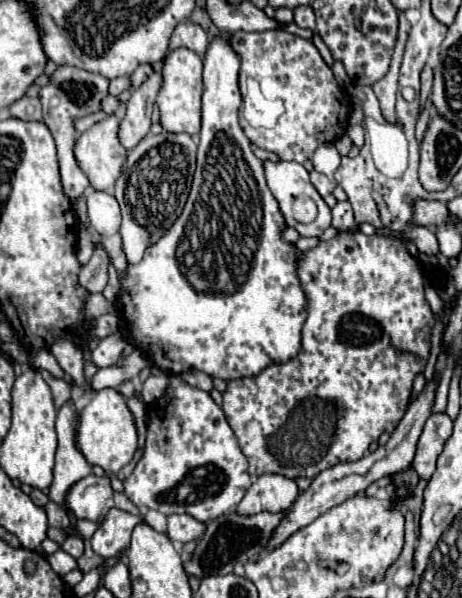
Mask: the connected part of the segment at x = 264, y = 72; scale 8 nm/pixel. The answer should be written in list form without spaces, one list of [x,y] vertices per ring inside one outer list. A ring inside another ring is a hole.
[[[284,30],[236,32],[232,34],[232,46],[242,58],[240,82],[246,82],[248,78],[258,80],[262,94],[282,98],[286,108],[278,124],[270,130],[252,128],[244,118],[240,118],[240,124],[252,144],[274,152],[280,160],[306,162],[320,144],[334,142],[346,132],[350,100],[340,90],[332,70],[310,40]]]

